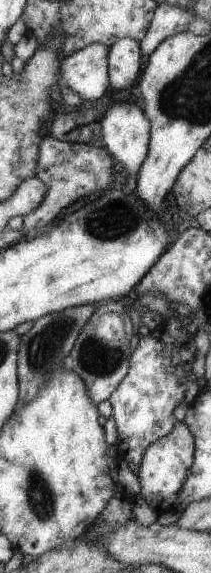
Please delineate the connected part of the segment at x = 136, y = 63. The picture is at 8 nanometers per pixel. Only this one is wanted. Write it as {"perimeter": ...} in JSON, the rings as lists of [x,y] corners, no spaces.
{"perimeter":[[[131,38],[118,39],[110,47],[109,75],[115,90],[131,89],[139,83],[145,66],[145,57],[140,43]]]}

